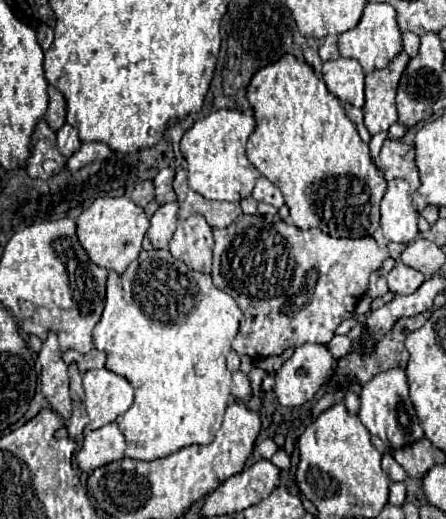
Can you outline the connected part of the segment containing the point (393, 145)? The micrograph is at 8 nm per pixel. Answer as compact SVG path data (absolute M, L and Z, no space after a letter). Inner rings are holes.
M385 140L381 154L377 158L377 168L379 172L385 170L385 180L393 180L393 178L403 178L409 182L411 192L415 192L421 182L419 182L419 172L415 166L415 148L401 142L401 140ZM383 150L389 150L389 154L385 154L385 168L383 168Z

